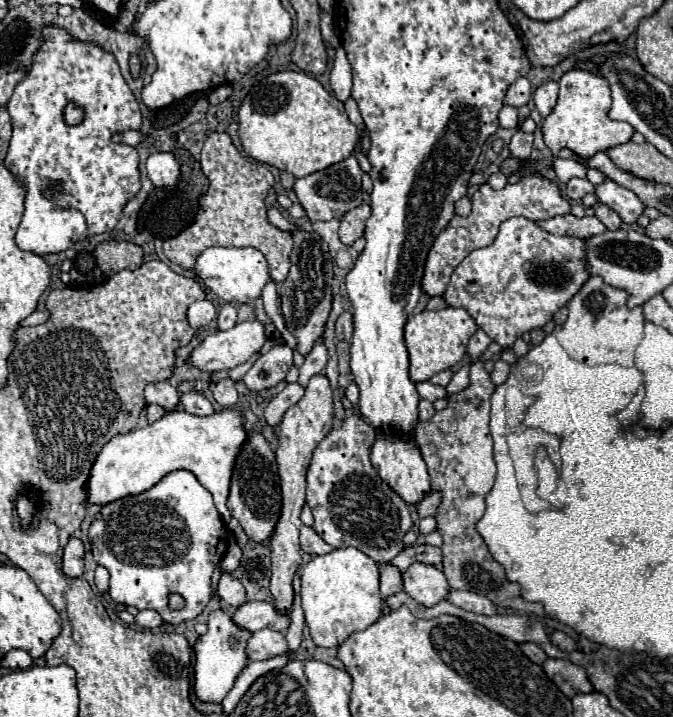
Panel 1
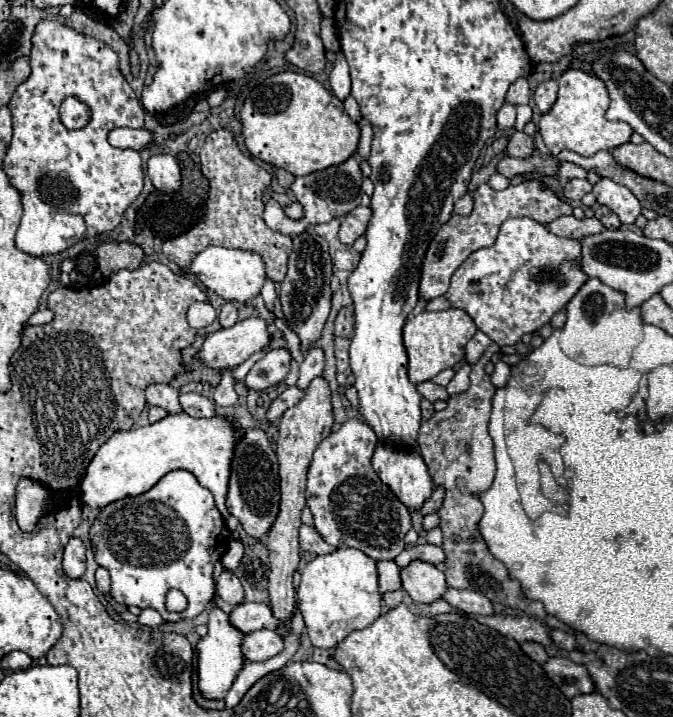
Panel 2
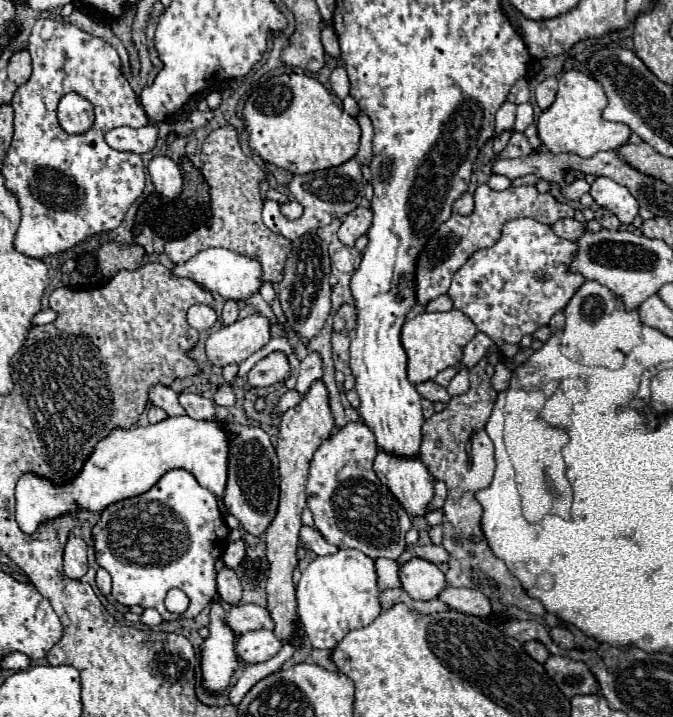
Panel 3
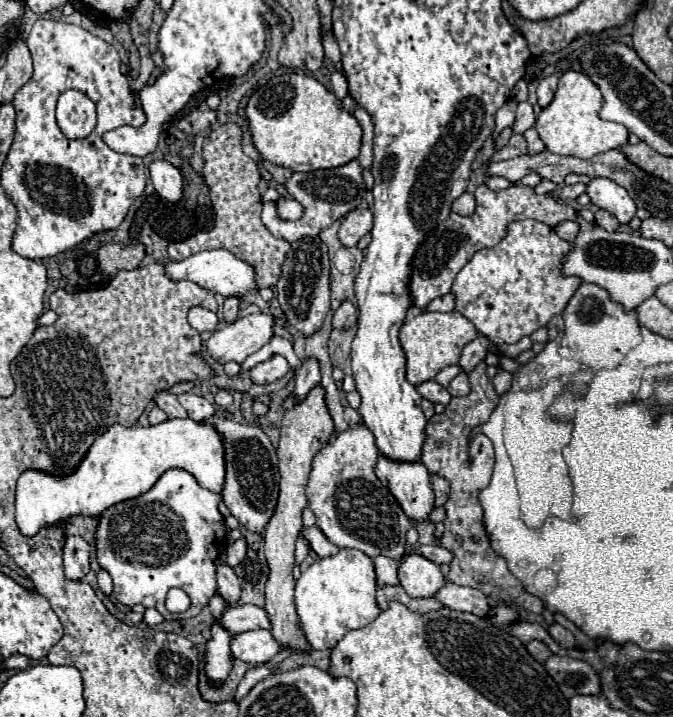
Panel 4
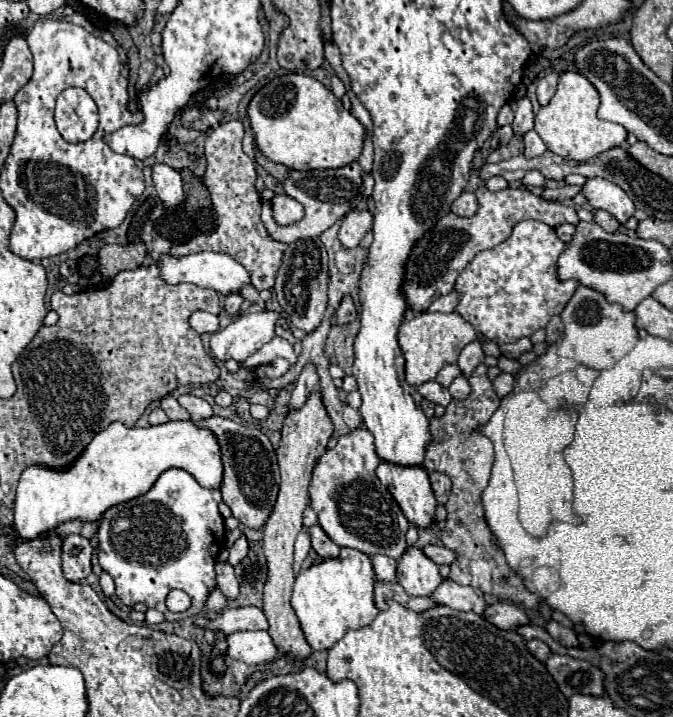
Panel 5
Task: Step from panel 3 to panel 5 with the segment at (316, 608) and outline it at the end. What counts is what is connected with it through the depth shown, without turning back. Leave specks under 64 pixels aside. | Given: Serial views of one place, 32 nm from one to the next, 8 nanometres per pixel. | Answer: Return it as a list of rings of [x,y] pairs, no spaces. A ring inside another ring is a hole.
[[[342,548],[338,560],[326,560],[300,572],[290,604],[300,620],[300,628],[312,650],[330,650],[352,628],[370,624],[378,610],[374,606],[374,570],[366,554],[354,548]]]

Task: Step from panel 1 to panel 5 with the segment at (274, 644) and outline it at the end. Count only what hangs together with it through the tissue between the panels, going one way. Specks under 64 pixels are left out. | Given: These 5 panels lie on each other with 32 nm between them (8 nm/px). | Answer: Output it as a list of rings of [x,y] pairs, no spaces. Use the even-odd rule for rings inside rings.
[[[266,630],[234,632],[226,636],[226,642],[228,642],[226,656],[242,660],[246,664],[262,664],[278,656],[278,650]]]

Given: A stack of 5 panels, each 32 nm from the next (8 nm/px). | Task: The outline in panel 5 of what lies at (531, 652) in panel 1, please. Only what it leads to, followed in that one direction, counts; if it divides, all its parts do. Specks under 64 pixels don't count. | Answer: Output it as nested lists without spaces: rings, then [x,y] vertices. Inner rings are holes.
[[[528,640],[528,650],[540,660],[540,662],[546,662],[546,658],[552,654],[550,652],[550,648],[548,648],[548,644],[544,644],[542,640]]]

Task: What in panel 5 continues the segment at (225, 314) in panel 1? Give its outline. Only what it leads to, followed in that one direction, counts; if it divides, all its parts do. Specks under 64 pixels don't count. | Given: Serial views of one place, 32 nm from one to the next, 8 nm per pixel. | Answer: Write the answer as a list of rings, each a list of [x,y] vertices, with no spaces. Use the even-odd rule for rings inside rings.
[[[232,292],[232,294],[228,294],[228,296],[224,298],[224,310],[226,310],[228,314],[238,314],[240,308],[242,308],[242,302],[244,302],[242,294]]]

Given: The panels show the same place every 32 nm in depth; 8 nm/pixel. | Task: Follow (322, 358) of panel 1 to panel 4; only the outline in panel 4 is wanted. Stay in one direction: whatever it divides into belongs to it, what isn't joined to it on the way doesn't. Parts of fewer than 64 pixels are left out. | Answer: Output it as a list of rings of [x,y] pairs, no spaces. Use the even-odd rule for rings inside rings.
[[[314,358],[306,360],[296,376],[296,388],[294,388],[294,400],[296,404],[300,404],[300,400],[304,400],[304,396],[308,396],[308,392],[312,388],[316,388],[320,384],[320,370],[318,370],[318,362]]]

